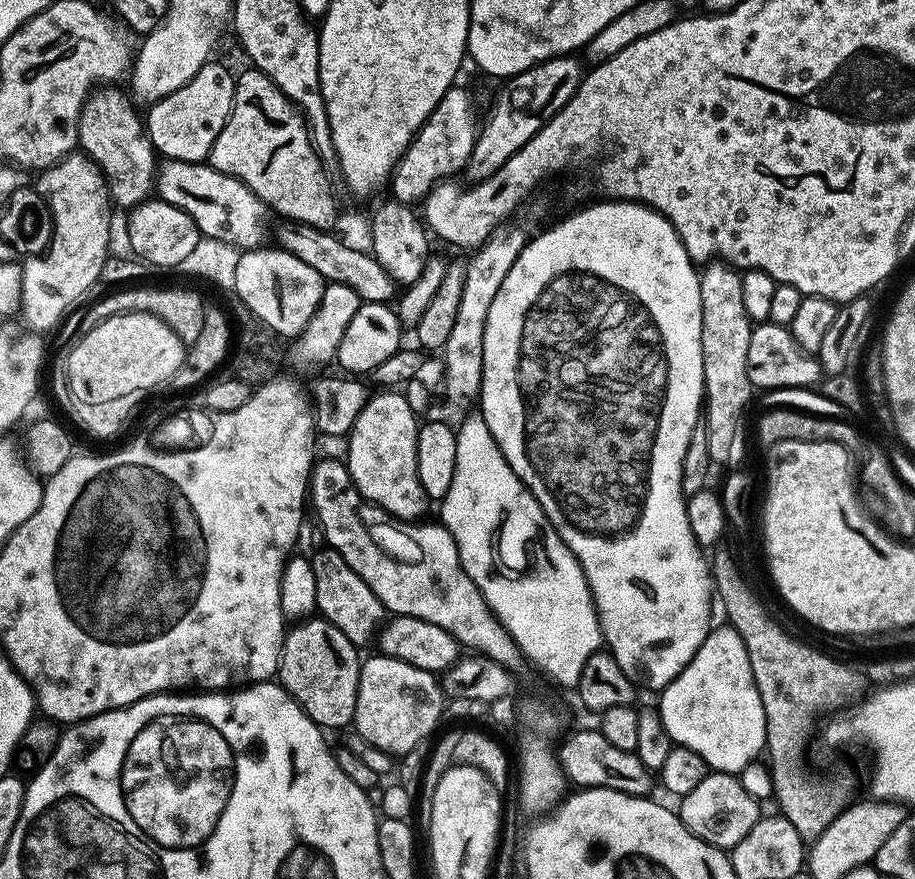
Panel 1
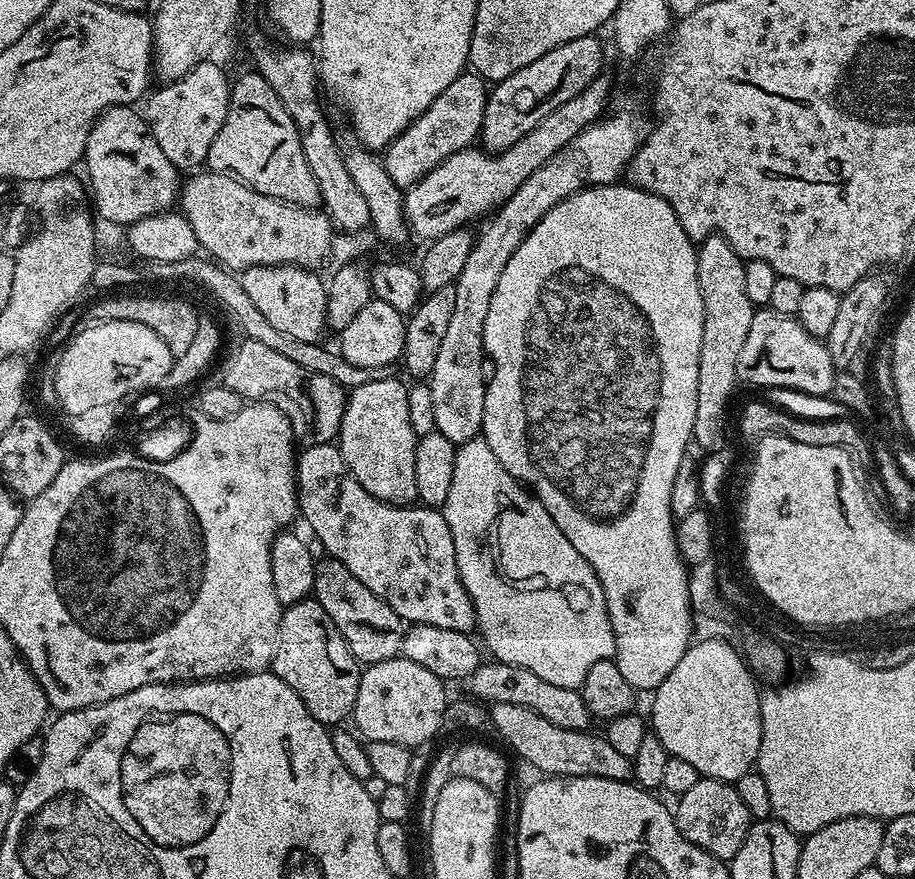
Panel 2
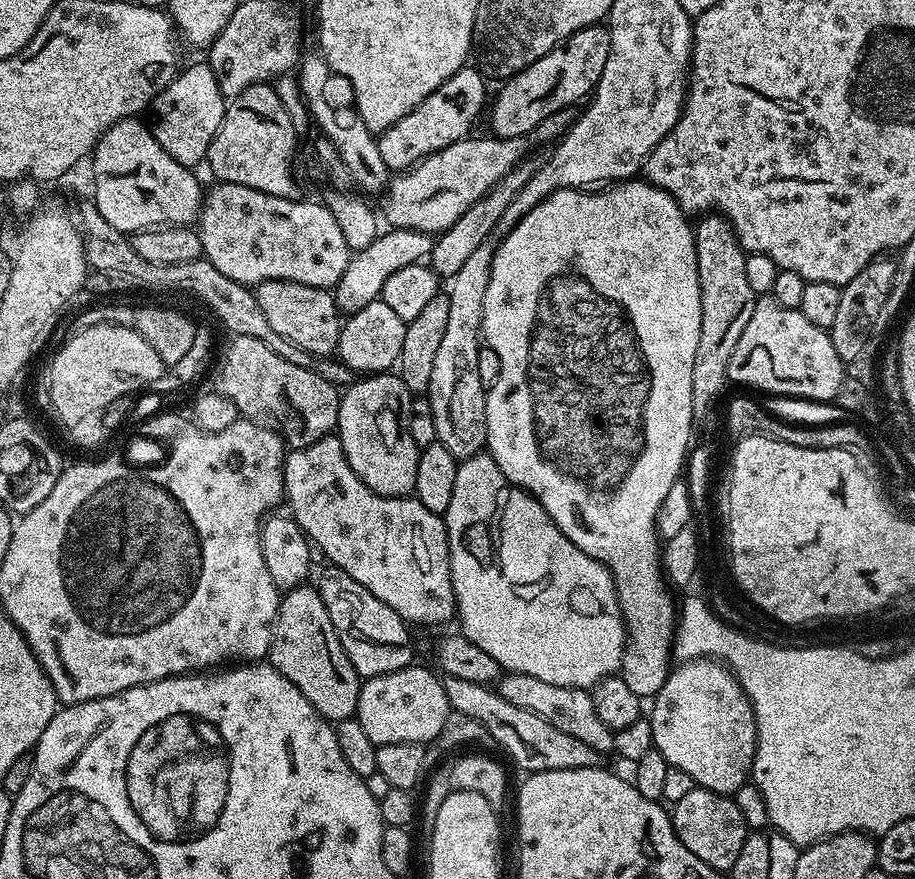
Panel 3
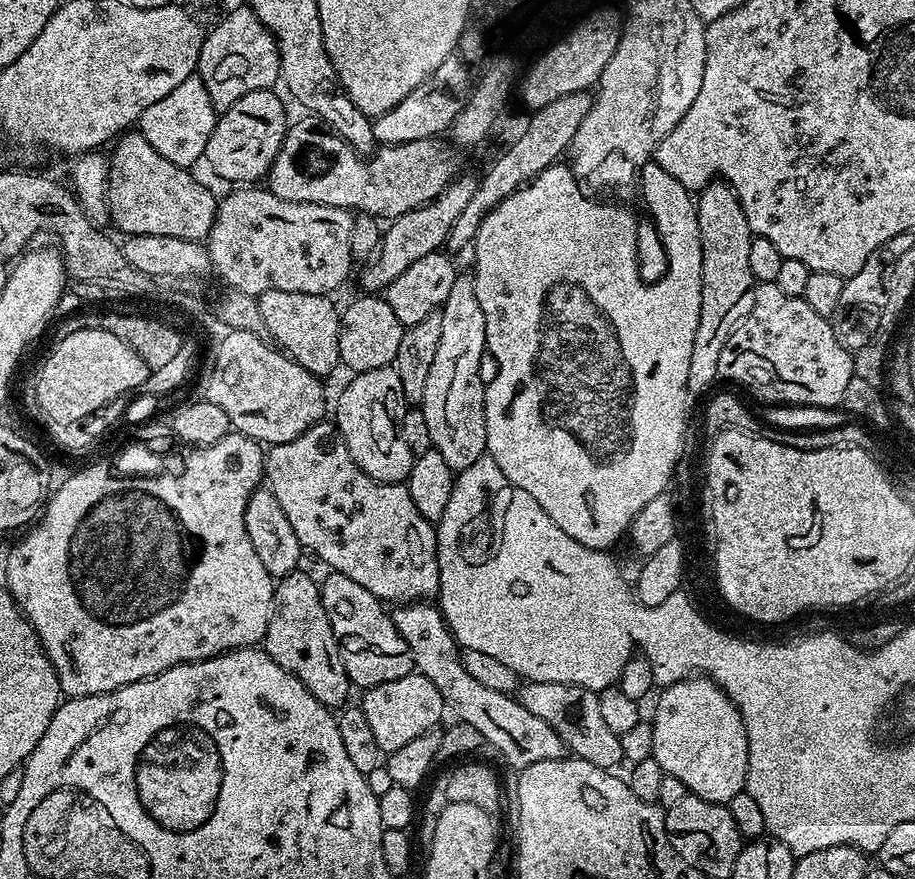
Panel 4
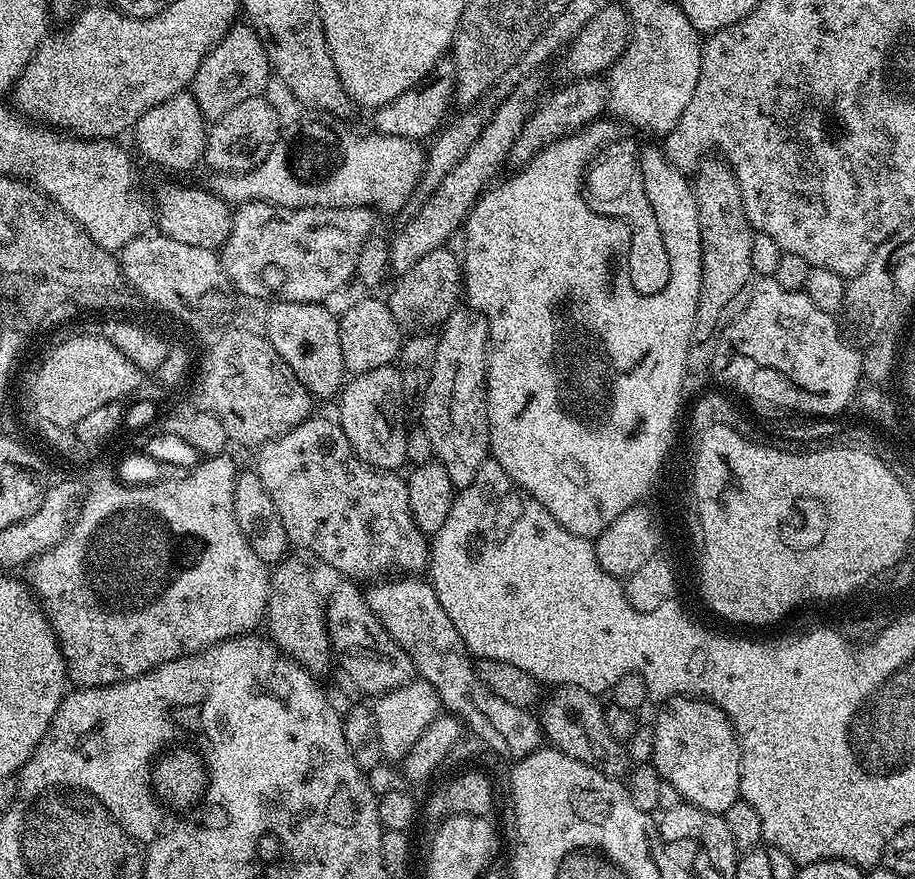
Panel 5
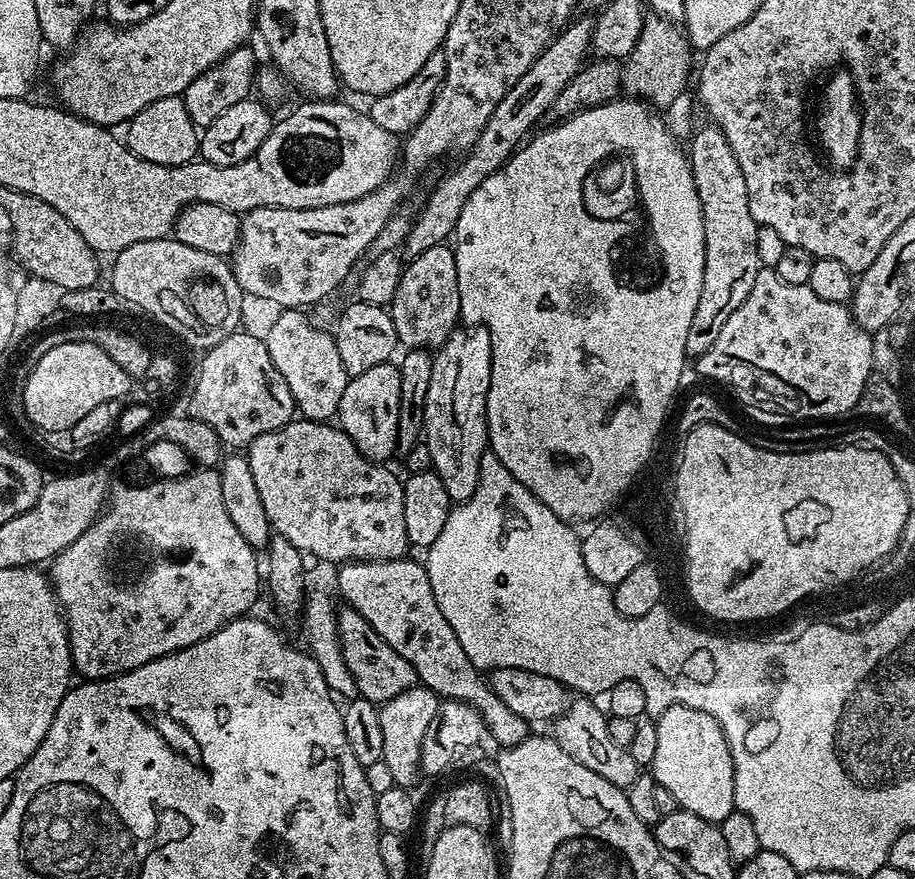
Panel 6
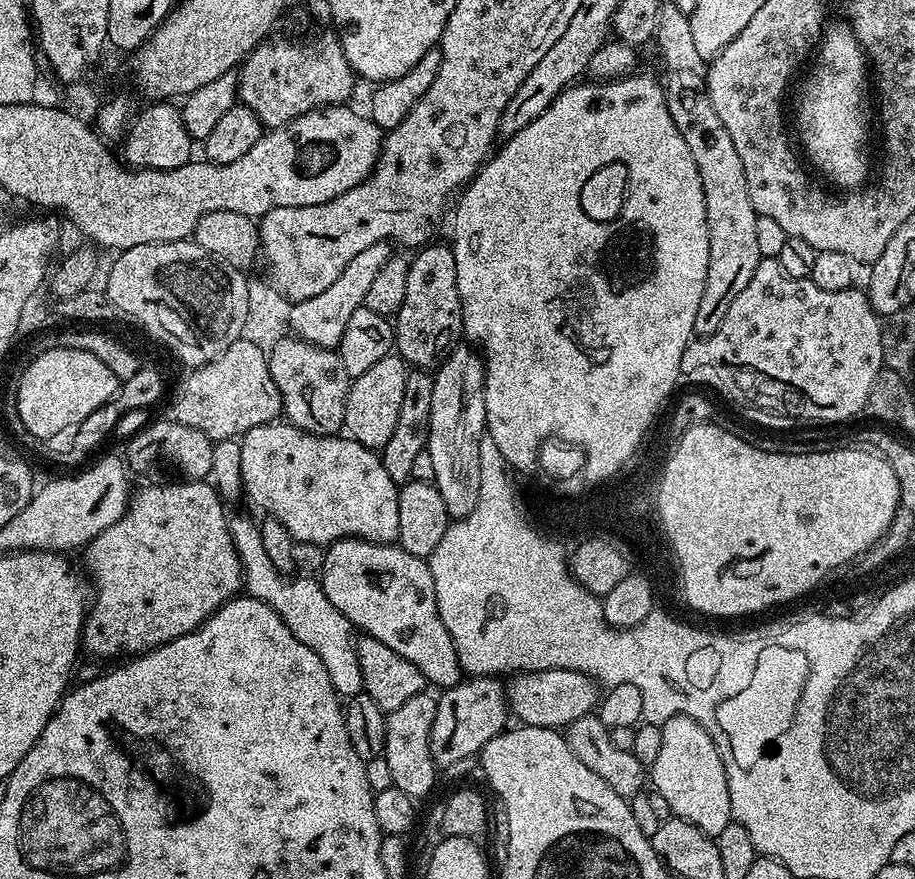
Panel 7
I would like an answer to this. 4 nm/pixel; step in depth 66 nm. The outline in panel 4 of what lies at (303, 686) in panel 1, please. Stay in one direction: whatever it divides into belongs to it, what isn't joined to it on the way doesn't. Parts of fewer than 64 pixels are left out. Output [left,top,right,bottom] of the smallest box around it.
[262,570,350,710]

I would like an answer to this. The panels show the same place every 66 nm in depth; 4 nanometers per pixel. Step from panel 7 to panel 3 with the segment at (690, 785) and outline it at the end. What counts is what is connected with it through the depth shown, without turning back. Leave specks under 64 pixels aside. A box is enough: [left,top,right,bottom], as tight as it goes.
[651,658,756,794]

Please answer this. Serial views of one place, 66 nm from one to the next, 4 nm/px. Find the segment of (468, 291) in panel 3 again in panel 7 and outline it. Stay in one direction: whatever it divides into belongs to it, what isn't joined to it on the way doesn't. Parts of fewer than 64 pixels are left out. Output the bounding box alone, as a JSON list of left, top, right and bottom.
[426,346,486,518]

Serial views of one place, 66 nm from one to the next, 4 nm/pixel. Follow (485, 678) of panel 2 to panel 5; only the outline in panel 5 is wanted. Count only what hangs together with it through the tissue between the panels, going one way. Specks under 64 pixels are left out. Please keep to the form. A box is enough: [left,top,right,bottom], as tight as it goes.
[538,686,630,777]

